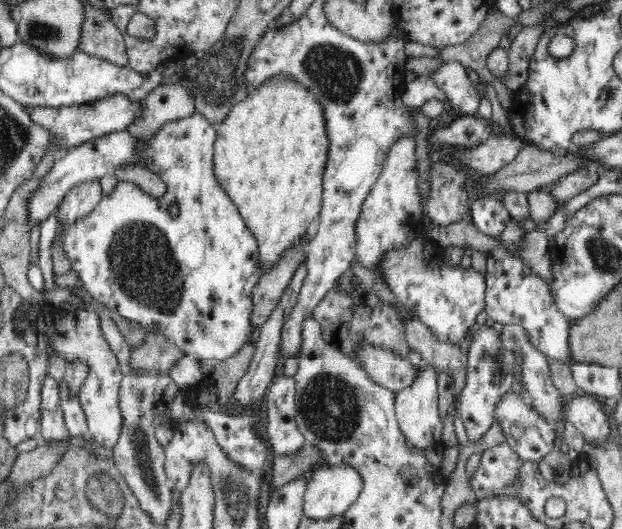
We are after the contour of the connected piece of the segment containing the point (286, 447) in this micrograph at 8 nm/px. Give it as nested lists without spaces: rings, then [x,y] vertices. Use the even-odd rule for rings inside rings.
[[[281,370],[273,378],[264,395],[263,410],[265,410],[265,439],[270,452],[283,456],[295,456],[299,450],[303,450],[306,438],[298,429],[295,418],[295,386],[294,376],[287,377]]]

